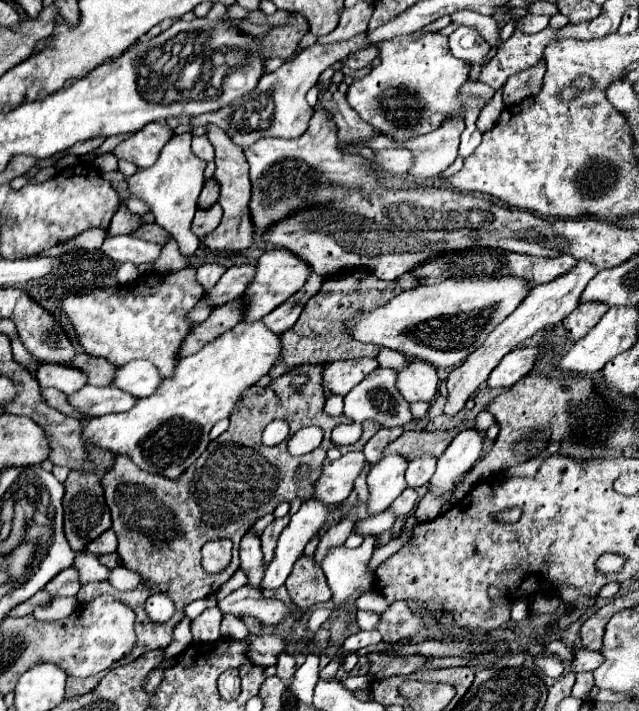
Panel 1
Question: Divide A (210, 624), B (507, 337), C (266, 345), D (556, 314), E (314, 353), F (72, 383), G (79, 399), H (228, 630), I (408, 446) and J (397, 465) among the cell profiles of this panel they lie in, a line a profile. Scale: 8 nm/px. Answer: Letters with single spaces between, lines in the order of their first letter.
A
B D
C
E
F
G
H
I
J

